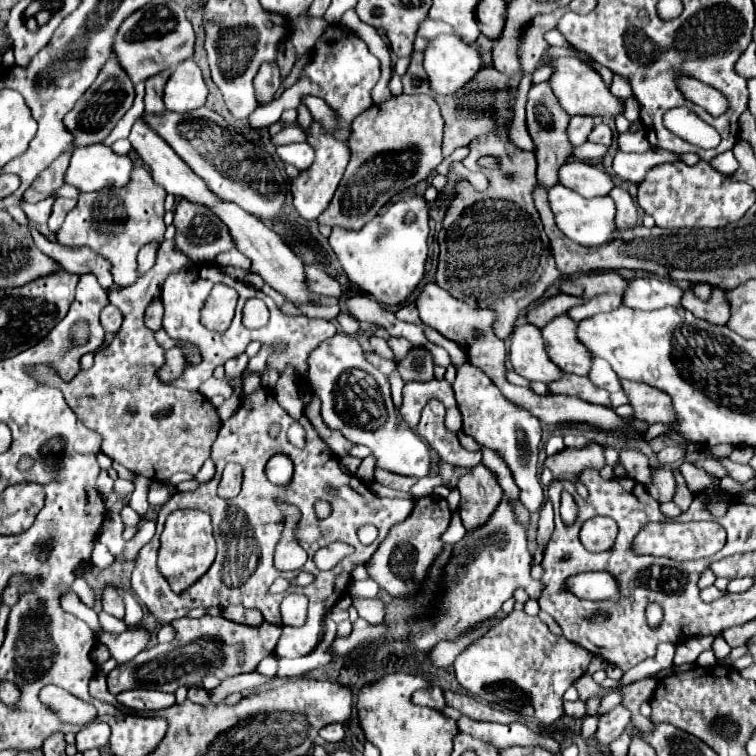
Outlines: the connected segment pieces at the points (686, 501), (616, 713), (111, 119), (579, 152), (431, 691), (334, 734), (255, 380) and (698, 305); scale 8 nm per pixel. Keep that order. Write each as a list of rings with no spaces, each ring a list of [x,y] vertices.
[[[675,469],[673,473],[675,473],[675,479],[677,479],[677,493],[675,493],[675,497],[673,497],[673,503],[675,503],[681,511],[687,511],[695,497],[693,497],[693,493],[687,489],[683,475],[681,475],[677,469]]]
[[[617,705],[613,711],[609,711],[607,715],[603,715],[599,719],[599,729],[597,729],[599,747],[607,749],[609,743],[623,733],[625,725],[629,723],[629,719],[631,719],[631,713],[623,705]]]
[[[109,59],[103,65],[101,73],[97,75],[95,83],[85,91],[85,95],[75,103],[71,113],[67,113],[65,117],[65,127],[73,133],[75,145],[83,147],[83,145],[93,145],[105,139],[111,133],[111,129],[117,125],[117,121],[127,113],[127,109],[133,103],[133,97],[135,97],[135,91],[133,91],[131,79],[125,75],[125,71],[119,67],[115,59]]]
[[[586,142],[581,146],[578,146],[573,151],[573,157],[577,159],[600,159],[608,151],[608,147],[601,144],[594,144]]]
[[[431,685],[431,687],[427,687],[427,689],[419,689],[419,691],[413,693],[413,703],[441,711],[441,709],[445,707],[443,689],[437,687],[437,685]]]
[[[331,723],[331,725],[325,725],[321,731],[319,731],[319,737],[329,741],[329,743],[339,743],[343,737],[345,737],[345,729],[343,729],[343,723]]]
[[[247,373],[245,379],[243,379],[243,393],[241,393],[241,397],[249,395],[251,391],[255,391],[259,385],[261,385],[261,377],[259,377],[259,373]]]
[[[711,285],[709,299],[699,299],[699,297],[695,297],[695,293],[691,293],[691,289],[685,289],[683,307],[689,309],[695,317],[705,319],[715,325],[725,325],[729,319],[729,305],[727,305],[725,293],[717,285]]]

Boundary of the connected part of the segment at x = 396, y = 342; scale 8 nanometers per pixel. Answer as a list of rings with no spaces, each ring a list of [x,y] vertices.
[[[391,337],[389,339],[389,347],[393,349],[397,363],[399,363],[399,357],[407,357],[407,353],[411,351],[411,343],[407,339],[395,339],[395,337]]]

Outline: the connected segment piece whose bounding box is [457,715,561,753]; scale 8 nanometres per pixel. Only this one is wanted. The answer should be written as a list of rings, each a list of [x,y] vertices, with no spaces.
[[[461,715],[461,719],[457,723],[459,723],[461,733],[469,733],[477,739],[483,739],[483,741],[495,745],[497,749],[513,747],[513,745],[521,745],[521,747],[543,745],[543,749],[547,749],[551,753],[561,751],[561,747],[555,739],[541,735],[541,733],[533,733],[531,729],[527,729],[525,725],[519,725],[519,723],[501,725],[501,723],[491,723],[491,721],[475,721],[467,715]]]

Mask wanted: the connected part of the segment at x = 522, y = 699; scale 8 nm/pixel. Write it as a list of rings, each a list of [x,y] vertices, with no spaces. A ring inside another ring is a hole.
[[[511,611],[481,639],[463,649],[453,667],[457,681],[477,699],[501,707],[503,701],[511,701],[513,711],[529,713],[549,727],[563,715],[563,693],[585,673],[591,657],[583,647],[553,635],[539,617]]]

